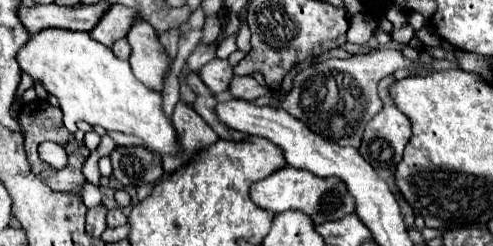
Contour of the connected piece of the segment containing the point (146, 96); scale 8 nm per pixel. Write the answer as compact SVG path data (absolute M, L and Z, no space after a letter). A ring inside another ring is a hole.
M46 29L30 35L26 47L18 51L18 63L24 73L28 73L34 83L42 83L44 89L58 99L58 105L64 113L64 127L74 133L76 121L86 121L90 125L100 125L106 131L122 131L128 135L136 135L144 141L144 145L154 153L178 153L178 135L174 131L172 121L162 111L162 95L148 89L144 83L140 83L128 61L120 61L112 49L106 45L94 41L88 33L76 33L68 29Z

